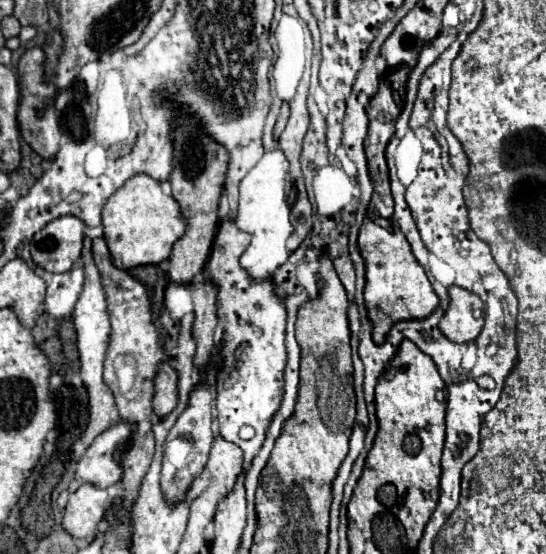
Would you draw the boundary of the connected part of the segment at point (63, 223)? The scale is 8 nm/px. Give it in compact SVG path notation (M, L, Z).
M60 216L34 234L30 242L32 258L48 272L70 270L82 250L86 224L76 216Z

